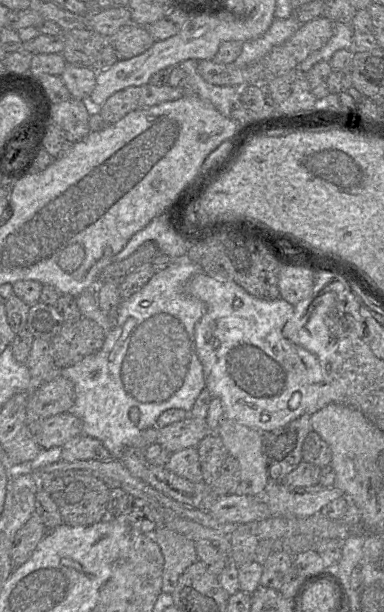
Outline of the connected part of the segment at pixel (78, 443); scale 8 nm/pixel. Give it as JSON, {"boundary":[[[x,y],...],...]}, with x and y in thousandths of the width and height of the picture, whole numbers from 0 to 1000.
{"boundary":[[[211,709],[161,730],[159,752],[193,755],[206,752],[276,753],[289,750],[286,739],[268,724],[237,712]]]}

